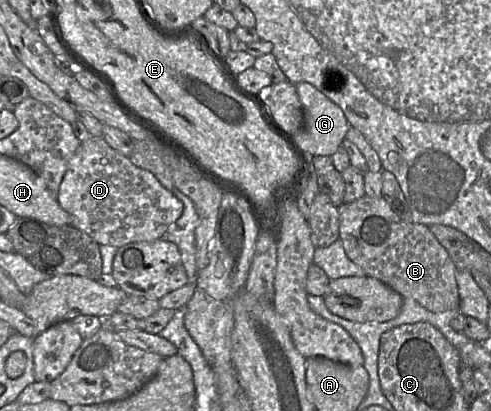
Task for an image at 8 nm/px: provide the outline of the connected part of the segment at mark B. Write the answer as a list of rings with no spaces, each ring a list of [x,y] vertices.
[[[364,195],[338,208],[339,239],[348,258],[366,275],[383,282],[402,297],[414,299],[429,311],[458,309],[457,268],[428,226],[402,221],[383,197]]]

